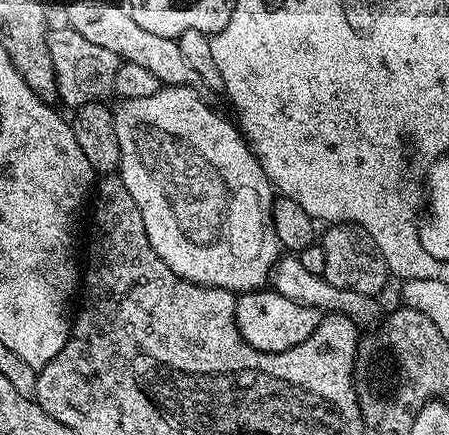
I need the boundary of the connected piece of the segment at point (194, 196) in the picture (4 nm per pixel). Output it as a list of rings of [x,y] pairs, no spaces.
[[[159,86],[152,97],[123,99],[113,108],[120,141],[120,177],[140,209],[152,249],[180,277],[235,293],[267,286],[284,248],[272,225],[275,188],[241,130],[217,115],[193,87]]]

